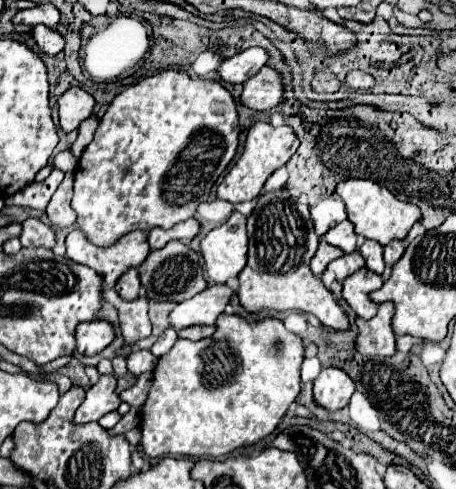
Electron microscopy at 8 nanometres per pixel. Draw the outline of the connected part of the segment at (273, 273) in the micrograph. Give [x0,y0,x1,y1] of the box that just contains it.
[239,190,349,332]

